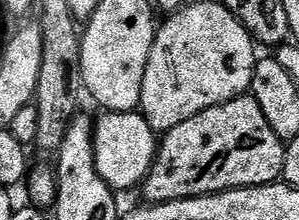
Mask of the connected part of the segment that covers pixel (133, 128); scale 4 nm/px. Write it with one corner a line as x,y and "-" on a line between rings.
141,112
107,113
94,121
94,162
100,179
108,183
115,191
121,189
137,190
145,182
150,168
154,165
154,156
158,153
159,138
154,129
142,118

